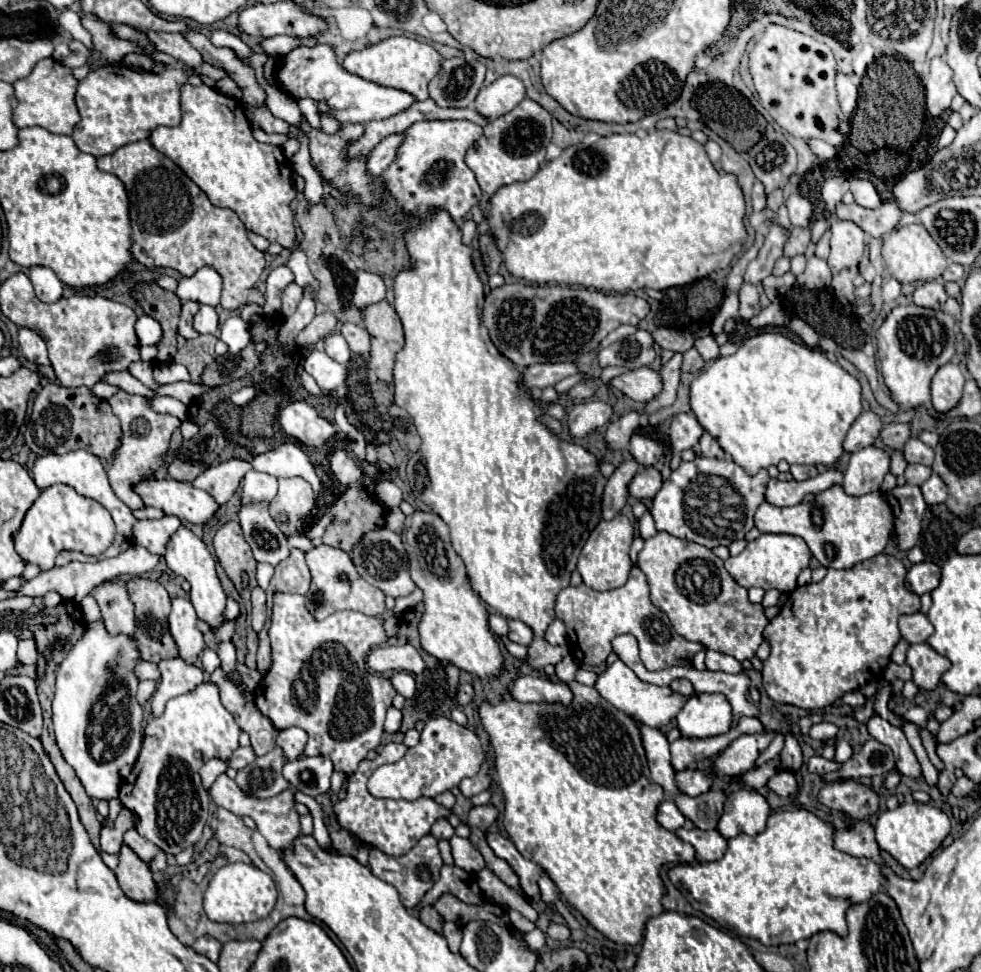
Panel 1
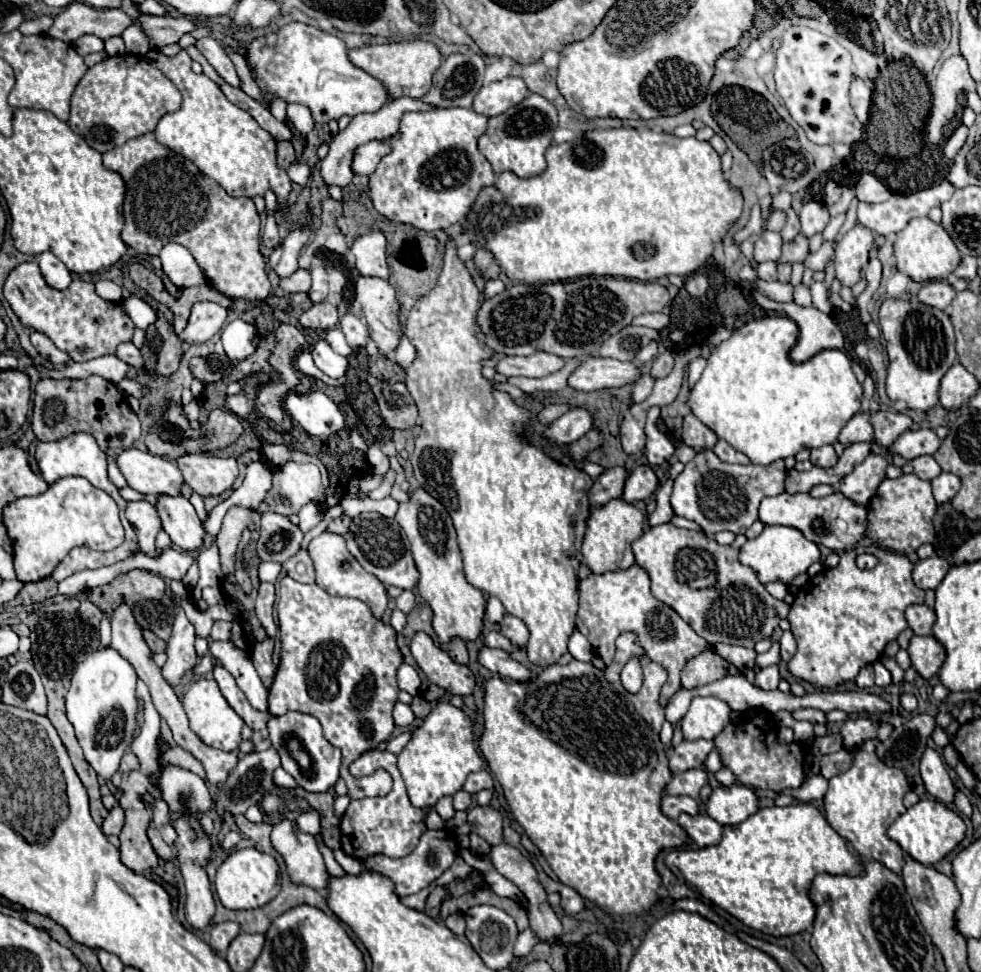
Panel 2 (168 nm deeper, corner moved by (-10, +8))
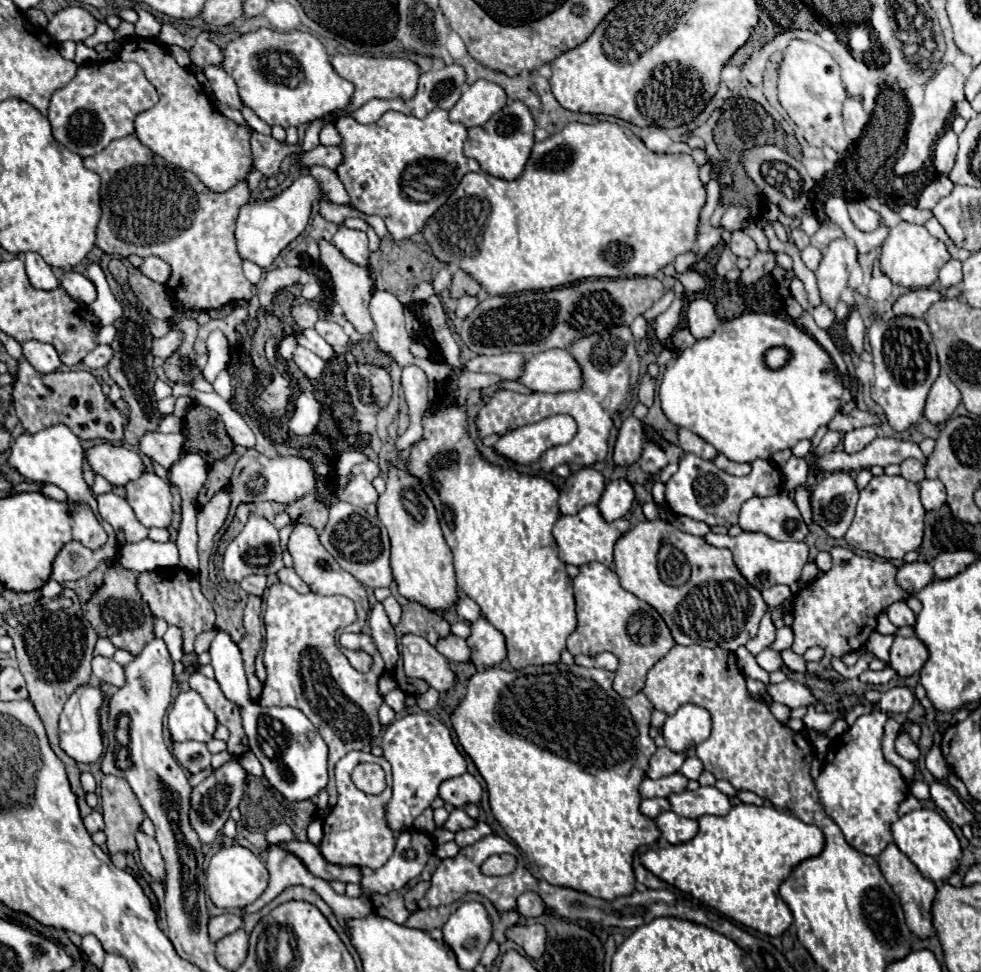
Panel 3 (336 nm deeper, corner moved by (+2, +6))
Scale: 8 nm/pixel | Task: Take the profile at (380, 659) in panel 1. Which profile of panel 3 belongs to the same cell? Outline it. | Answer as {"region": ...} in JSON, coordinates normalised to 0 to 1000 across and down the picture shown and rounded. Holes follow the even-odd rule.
{"region":[[[412,653],[408,674],[416,697],[432,699],[446,711],[457,711],[463,707],[463,692],[459,690],[457,680],[432,655]]]}

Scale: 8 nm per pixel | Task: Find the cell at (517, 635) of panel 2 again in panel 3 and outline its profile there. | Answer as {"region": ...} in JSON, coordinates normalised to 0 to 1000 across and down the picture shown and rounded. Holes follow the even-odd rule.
{"region":[[[493,635],[479,641],[479,653],[475,655],[475,662],[481,670],[481,682],[485,686],[508,684],[516,678],[514,653],[504,647]]]}

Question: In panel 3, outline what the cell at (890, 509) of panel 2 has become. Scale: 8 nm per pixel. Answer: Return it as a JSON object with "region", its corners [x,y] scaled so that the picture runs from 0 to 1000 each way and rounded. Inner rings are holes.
{"region":[[[889,491],[883,503],[877,505],[873,532],[862,546],[862,559],[871,565],[895,571],[899,575],[919,575],[926,567],[934,567],[942,550],[942,522],[938,517],[936,499],[922,491]]]}

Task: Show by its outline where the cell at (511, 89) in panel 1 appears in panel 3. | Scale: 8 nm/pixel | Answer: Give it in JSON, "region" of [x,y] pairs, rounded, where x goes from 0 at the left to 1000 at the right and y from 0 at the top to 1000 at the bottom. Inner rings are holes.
{"region":[[[487,81],[471,96],[467,106],[457,114],[457,120],[463,127],[471,127],[473,131],[487,131],[493,129],[514,108],[514,92],[502,83]]]}

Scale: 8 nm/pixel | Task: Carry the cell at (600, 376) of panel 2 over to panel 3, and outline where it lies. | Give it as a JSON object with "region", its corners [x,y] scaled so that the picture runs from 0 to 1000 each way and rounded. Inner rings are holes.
{"region":[[[559,359],[550,365],[542,365],[534,371],[534,382],[528,390],[540,402],[557,402],[557,404],[571,404],[571,402],[587,402],[593,396],[593,382],[591,376],[577,359]]]}

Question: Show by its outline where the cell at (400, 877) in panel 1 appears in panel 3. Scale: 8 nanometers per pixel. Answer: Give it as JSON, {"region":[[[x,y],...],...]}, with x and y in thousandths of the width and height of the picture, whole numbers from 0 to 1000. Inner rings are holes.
{"region":[[[414,853],[414,855],[410,855],[408,861],[404,863],[404,871],[402,871],[400,882],[389,892],[385,892],[385,894],[369,892],[369,898],[371,898],[369,908],[367,908],[369,921],[377,923],[379,919],[398,919],[398,917],[410,915],[418,904],[426,902],[432,896],[434,886],[440,880],[440,876],[442,876],[442,865],[440,865],[440,861],[436,857],[426,855],[426,853],[420,853],[420,855]]]}

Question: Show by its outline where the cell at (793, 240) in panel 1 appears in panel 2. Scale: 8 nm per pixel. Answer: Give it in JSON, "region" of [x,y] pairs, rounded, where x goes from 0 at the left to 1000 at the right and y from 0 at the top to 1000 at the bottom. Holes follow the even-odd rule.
{"region":[[[818,240],[809,246],[809,248],[803,248],[799,250],[797,254],[797,264],[793,266],[795,269],[803,269],[803,271],[813,271],[813,269],[820,269],[824,264],[826,256],[824,256],[824,244],[820,244]]]}

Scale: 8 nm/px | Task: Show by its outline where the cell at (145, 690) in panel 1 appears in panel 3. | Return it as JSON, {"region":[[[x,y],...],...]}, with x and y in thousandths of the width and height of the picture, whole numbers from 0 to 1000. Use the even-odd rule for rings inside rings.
{"region":[[[97,675],[93,680],[94,694],[102,701],[108,701],[112,705],[124,707],[126,705],[126,686],[122,686],[120,682],[116,682],[114,678],[108,676]]]}

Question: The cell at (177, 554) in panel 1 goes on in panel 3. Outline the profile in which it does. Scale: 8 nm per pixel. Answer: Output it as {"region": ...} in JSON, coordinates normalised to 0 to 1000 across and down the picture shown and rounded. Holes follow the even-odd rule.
{"region":[[[147,485],[141,495],[128,497],[128,515],[147,542],[171,542],[177,532],[173,497],[155,485]]]}

